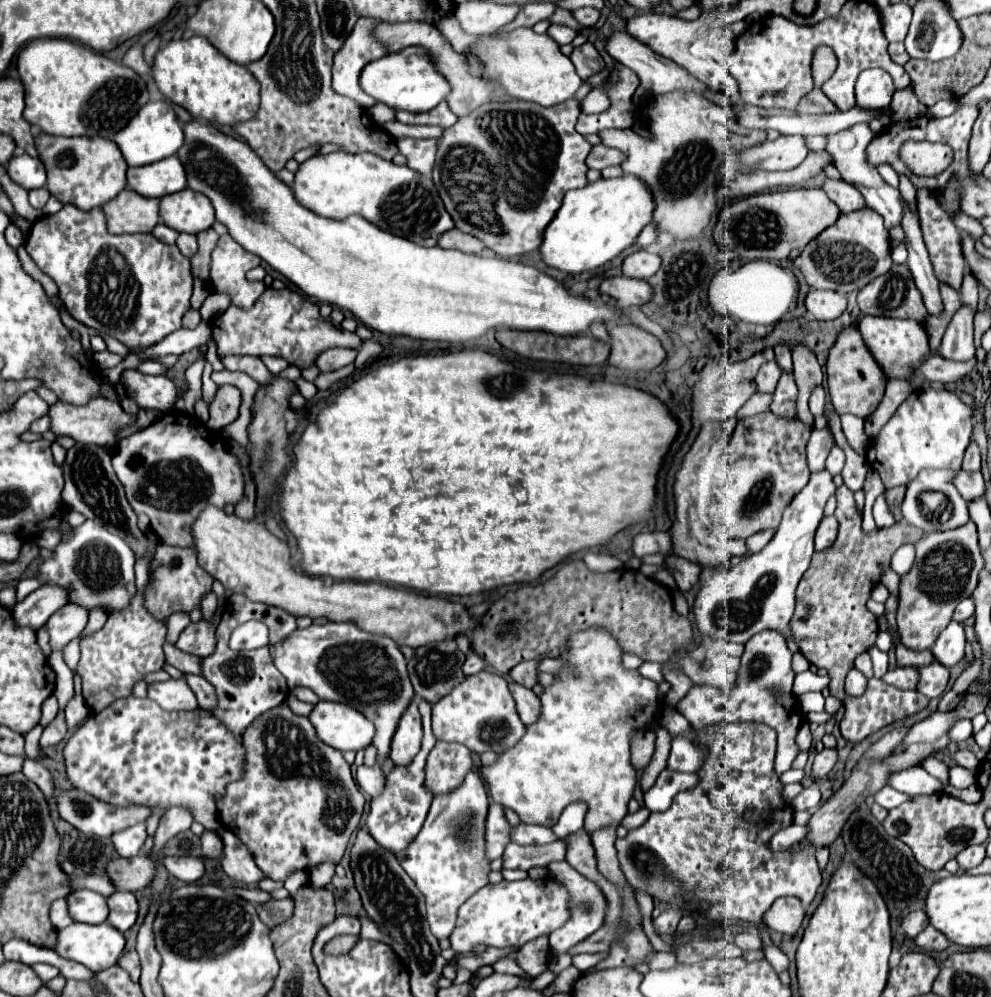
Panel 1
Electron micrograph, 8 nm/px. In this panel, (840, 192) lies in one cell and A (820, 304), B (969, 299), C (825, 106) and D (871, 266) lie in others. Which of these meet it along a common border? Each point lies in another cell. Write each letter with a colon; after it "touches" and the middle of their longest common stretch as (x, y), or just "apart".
A: apart
B: apart
C: apart
D: touches (853, 210)

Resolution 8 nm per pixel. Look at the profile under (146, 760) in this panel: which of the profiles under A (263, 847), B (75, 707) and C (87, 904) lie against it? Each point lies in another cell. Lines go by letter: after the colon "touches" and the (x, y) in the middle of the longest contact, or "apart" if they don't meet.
A: touches (232, 782)
B: touches (80, 724)
C: apart

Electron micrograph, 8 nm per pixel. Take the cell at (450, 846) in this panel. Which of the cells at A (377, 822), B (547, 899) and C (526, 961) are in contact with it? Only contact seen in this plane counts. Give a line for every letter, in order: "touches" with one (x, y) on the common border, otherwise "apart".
A: touches (420, 828)
B: touches (462, 904)
C: apart

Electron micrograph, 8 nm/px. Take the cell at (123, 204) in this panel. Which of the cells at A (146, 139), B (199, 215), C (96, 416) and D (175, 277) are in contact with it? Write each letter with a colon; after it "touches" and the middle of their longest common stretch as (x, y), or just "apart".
A: apart
B: touches (158, 209)
C: apart
D: touches (119, 233)

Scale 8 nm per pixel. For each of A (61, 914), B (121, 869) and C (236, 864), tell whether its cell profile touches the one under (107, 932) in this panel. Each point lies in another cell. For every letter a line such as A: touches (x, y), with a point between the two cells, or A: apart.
A: touches (64, 926)
B: apart
C: apart

